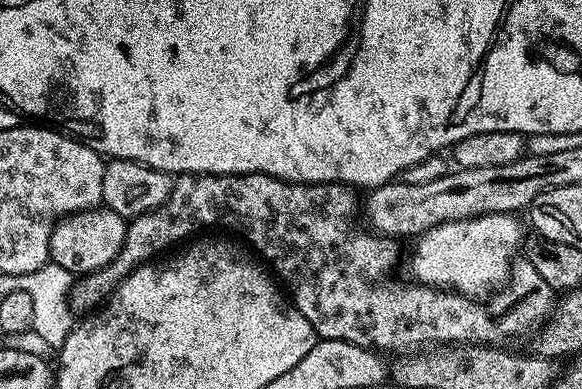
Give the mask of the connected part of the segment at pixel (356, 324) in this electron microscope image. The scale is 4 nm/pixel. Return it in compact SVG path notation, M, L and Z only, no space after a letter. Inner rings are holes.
M259 172L239 176L179 175L172 186L172 194L161 206L151 212L145 212L142 216L133 217L127 223L124 246L120 254L116 254L116 258L112 258L108 266L90 272L87 276L79 276L73 281L69 309L74 314L89 314L95 311L129 272L161 257L165 248L189 241L198 234L193 232L198 232L201 228L227 228L228 231L235 232L230 233L235 237L243 236L238 238L245 241L259 257L263 256L261 259L269 265L281 287L288 293L290 303L300 310L300 314L304 314L304 318L308 318L308 322L312 322L315 337L324 340L352 342L356 346L377 350L382 354L414 354L431 346L506 346L509 345L506 344L509 340L533 337L549 320L556 307L556 293L548 286L548 282L544 282L544 278L540 278L540 274L536 274L536 266L532 266L532 262L525 258L515 259L514 265L510 267L508 285L504 290L508 299L522 300L522 309L519 312L490 313L482 305L485 303L477 299L417 282L378 284L398 264L399 241L370 230L361 232L354 225L354 211L357 208L359 211L360 208L360 200L354 195L355 189L349 184L294 184L290 180L278 180L274 176Z

